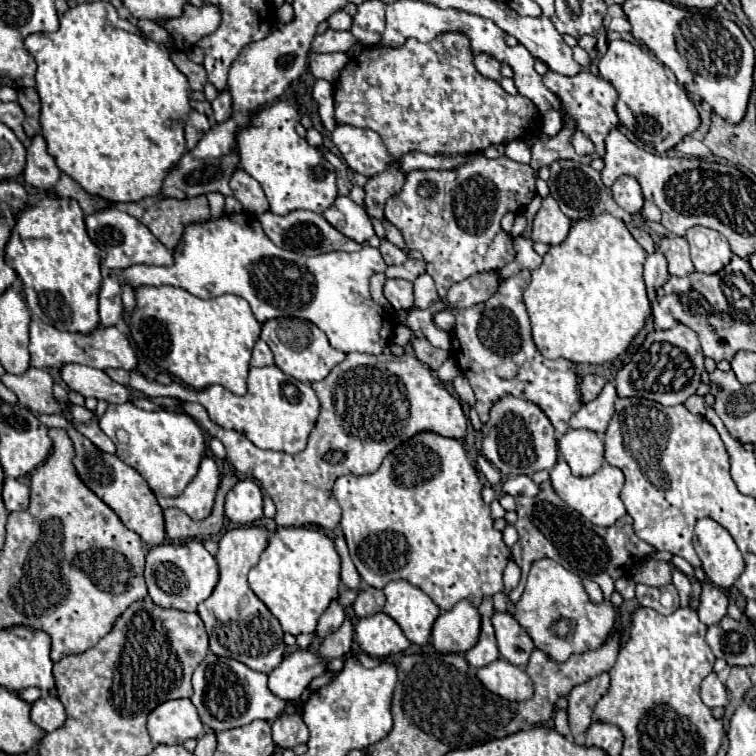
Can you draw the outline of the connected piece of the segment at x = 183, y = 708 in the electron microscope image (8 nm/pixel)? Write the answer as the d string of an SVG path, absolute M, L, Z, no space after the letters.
M188 698L160 704L148 716L148 732L154 744L184 744L190 738L200 738L204 726L194 704Z

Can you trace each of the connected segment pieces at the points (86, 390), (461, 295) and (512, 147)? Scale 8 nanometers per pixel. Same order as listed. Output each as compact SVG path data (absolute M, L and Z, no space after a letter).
M68 364L62 368L62 378L70 390L82 394L84 398L94 396L96 400L106 400L112 404L132 402L132 392L128 390L128 386L116 384L102 370L80 364Z
M484 272L476 274L472 278L466 278L464 282L458 282L456 286L450 288L448 296L444 298L446 308L468 308L480 302L486 302L500 286L500 276L498 272Z
M514 140L510 144L506 144L506 156L516 160L516 162L530 162L530 148L526 146L526 142L522 140Z

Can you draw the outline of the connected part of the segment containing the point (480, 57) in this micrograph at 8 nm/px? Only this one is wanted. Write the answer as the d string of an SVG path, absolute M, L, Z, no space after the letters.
M476 54L474 58L474 64L478 68L478 72L486 78L492 78L492 80L500 80L500 62L496 58L492 58L490 54Z

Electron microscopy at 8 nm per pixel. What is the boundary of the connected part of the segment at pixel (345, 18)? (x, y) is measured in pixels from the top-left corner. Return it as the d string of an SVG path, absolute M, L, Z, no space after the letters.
M338 10L338 12L334 12L334 14L328 18L328 24L330 24L332 30L350 30L352 18L350 18L344 10Z

